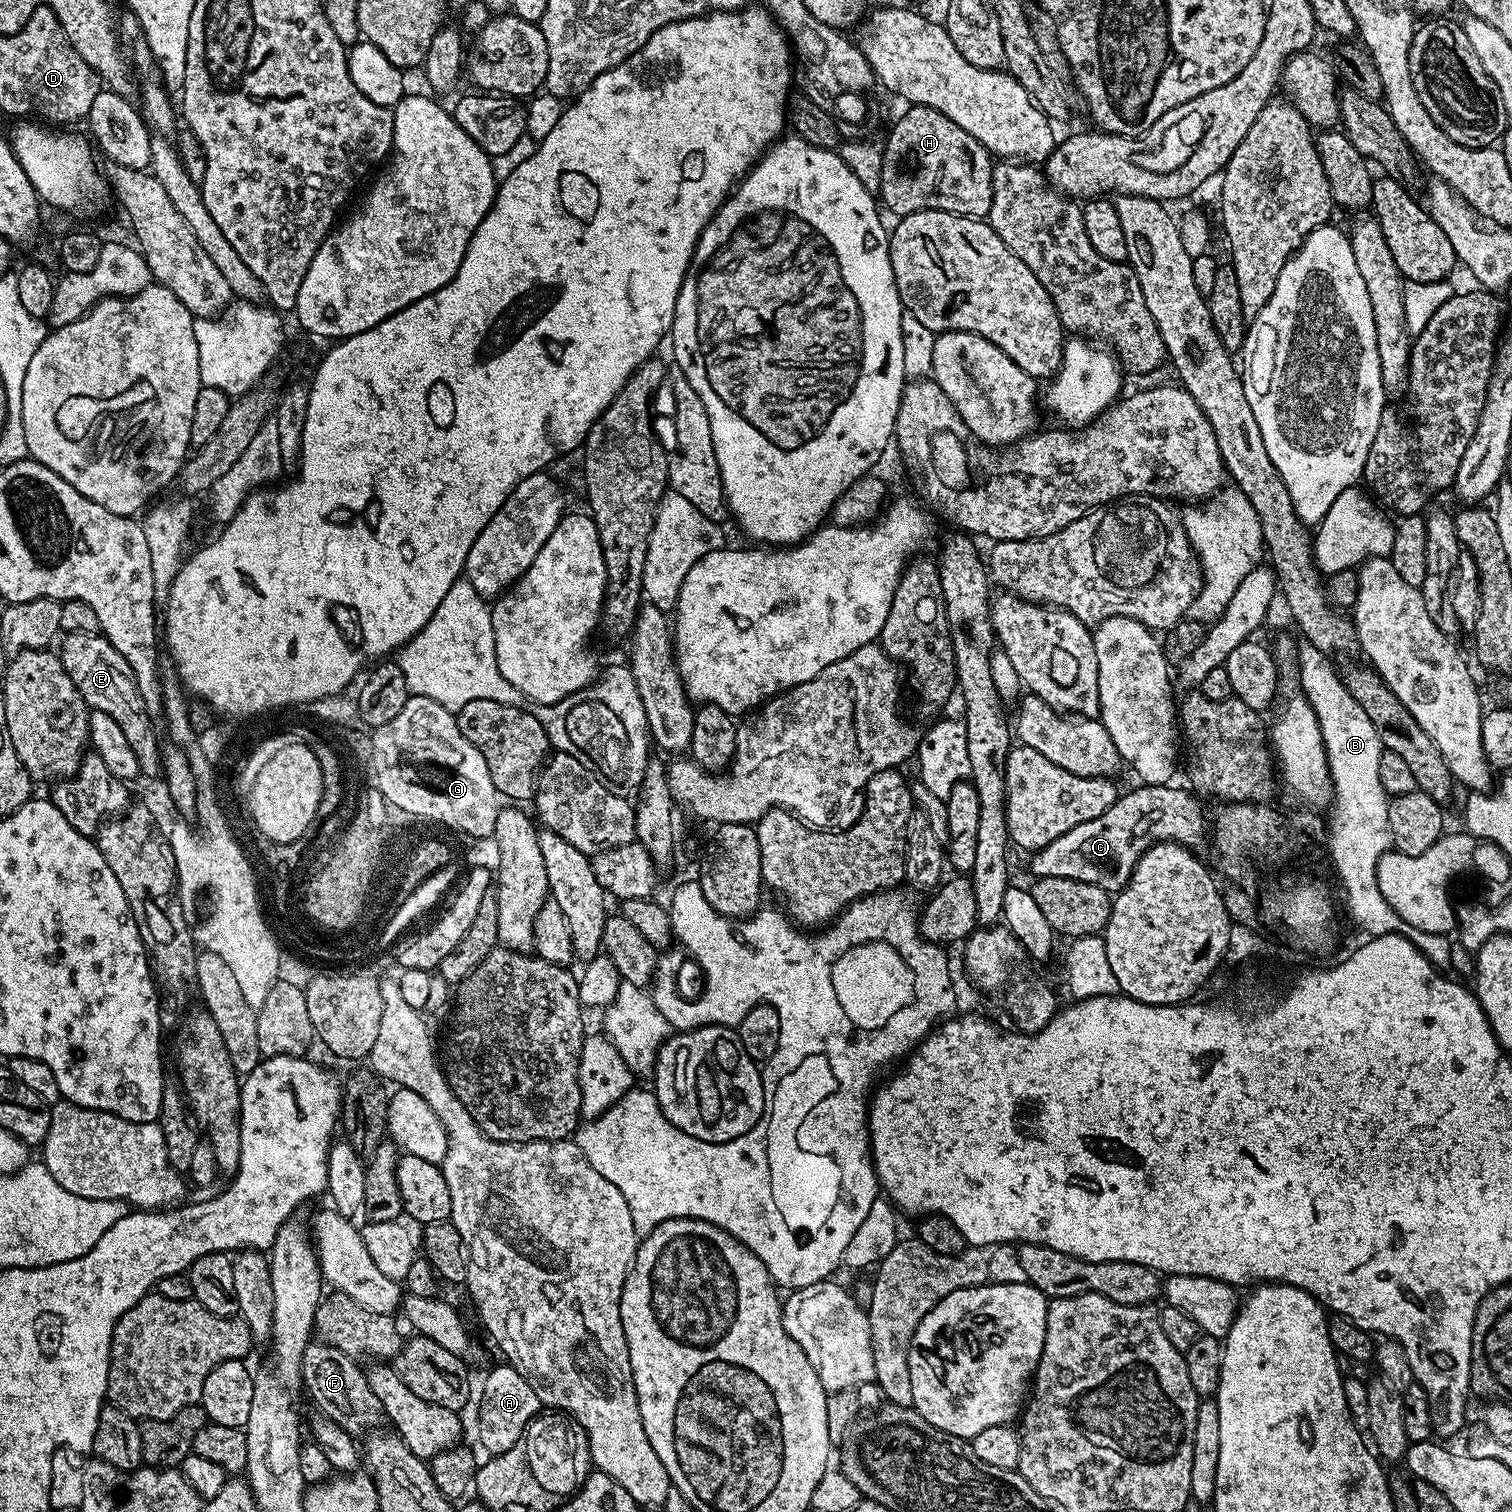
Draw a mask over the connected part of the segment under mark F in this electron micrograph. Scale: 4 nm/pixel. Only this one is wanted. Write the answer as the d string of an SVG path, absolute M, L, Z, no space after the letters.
M309 1342L302 1354L300 1378L303 1391L305 1393L308 1391L309 1398L316 1403L315 1411L326 1419L333 1420L338 1426L342 1426L354 1438L360 1438L365 1435L364 1428L368 1428L367 1430L379 1429L385 1423L386 1417L382 1410L382 1402L378 1402L374 1390L370 1390L365 1369L363 1367L360 1369L356 1364L359 1363L353 1357L347 1356L334 1346L323 1342Z

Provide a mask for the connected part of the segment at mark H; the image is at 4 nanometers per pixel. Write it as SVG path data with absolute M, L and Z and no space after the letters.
M912 106L909 112L897 122L883 141L884 157L882 158L882 182L879 199L884 199L883 207L893 212L893 217L909 216L929 208L939 212L949 212L955 216L987 217L992 201L992 169L993 157L962 126L950 122L946 114L933 108Z

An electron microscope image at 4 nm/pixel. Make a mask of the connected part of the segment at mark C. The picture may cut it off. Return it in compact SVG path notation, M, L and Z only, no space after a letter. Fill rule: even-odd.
M1166 784L1136 787L1140 788L1125 796L1123 793L1105 812L1098 814L1098 818L1090 818L1090 822L1066 830L1066 834L1054 838L1050 846L1042 846L1031 853L1033 877L1090 882L1109 894L1115 894L1126 887L1141 854L1153 844L1171 842L1193 850L1207 845L1206 816L1204 820L1201 801L1191 791L1183 792L1177 786Z

